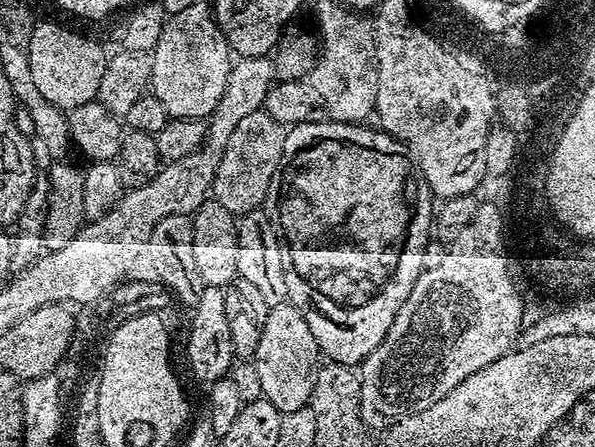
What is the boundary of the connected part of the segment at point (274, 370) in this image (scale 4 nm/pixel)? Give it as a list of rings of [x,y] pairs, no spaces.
[[[288,302],[276,304],[268,311],[265,330],[261,330],[261,342],[257,342],[253,362],[261,377],[263,399],[273,402],[279,412],[301,410],[310,405],[317,370],[321,366],[321,353],[319,343],[309,330],[309,322],[301,318],[301,310]]]

